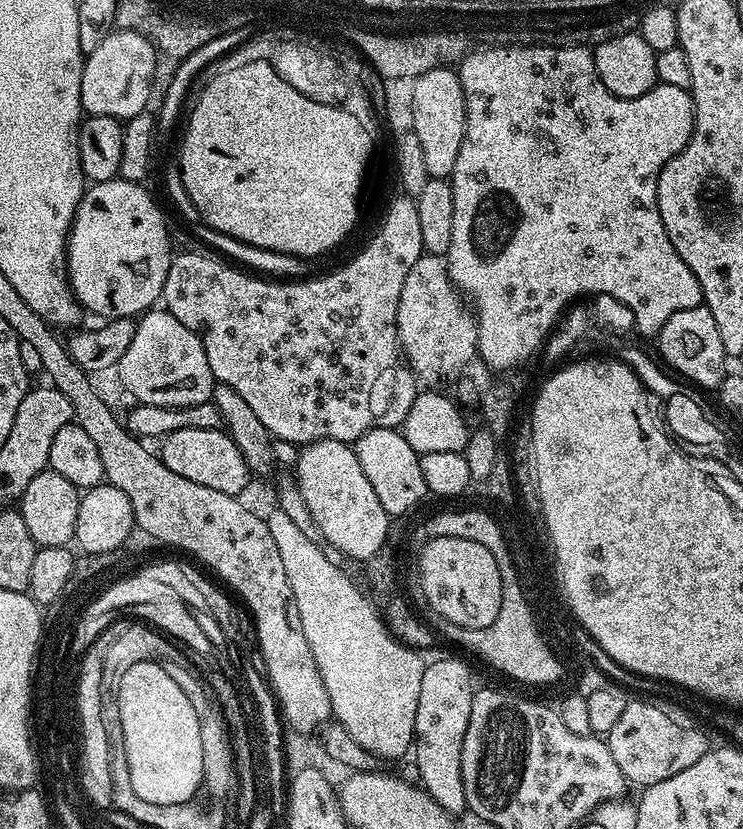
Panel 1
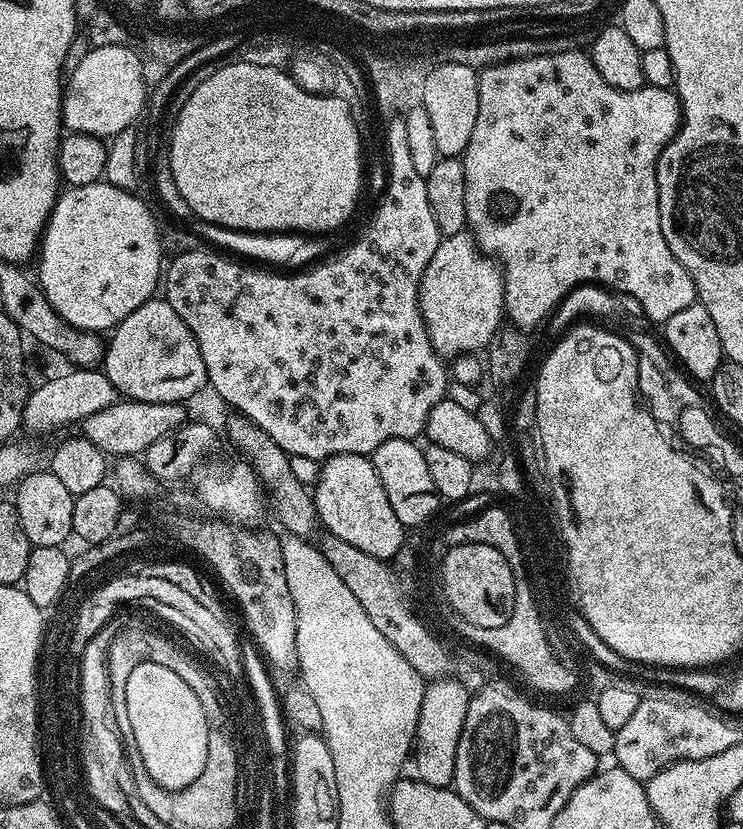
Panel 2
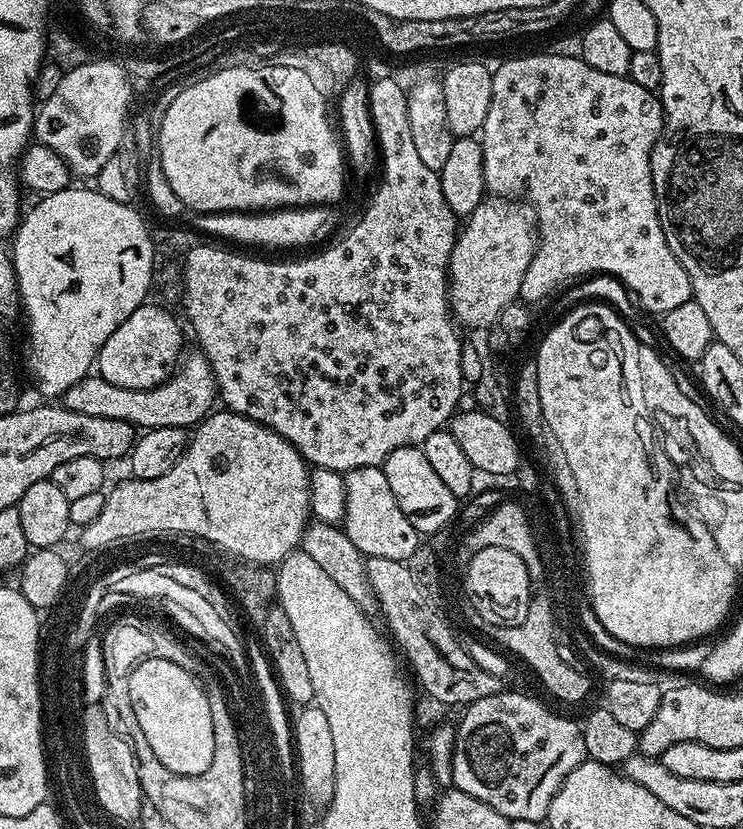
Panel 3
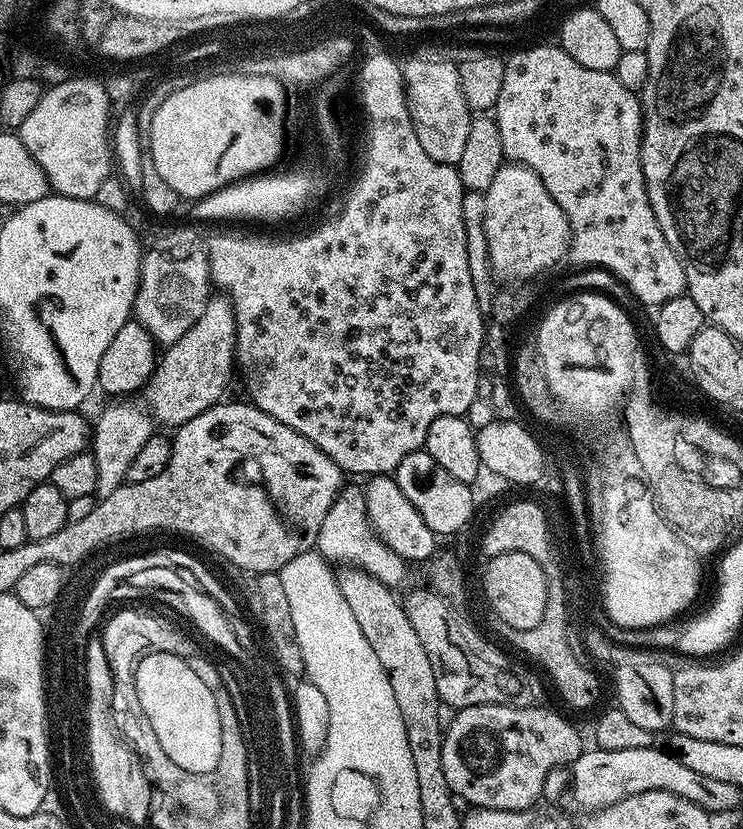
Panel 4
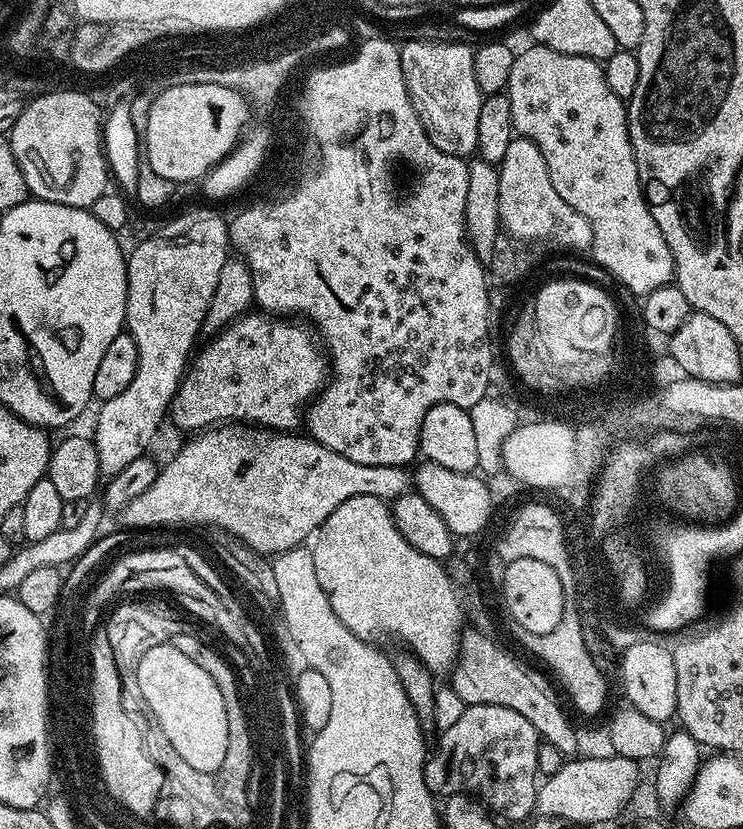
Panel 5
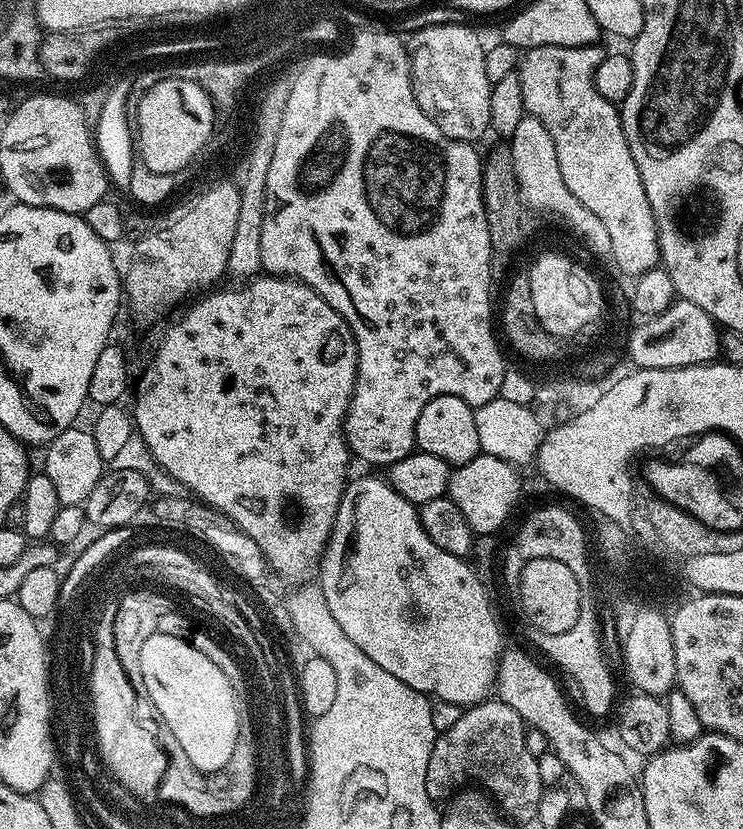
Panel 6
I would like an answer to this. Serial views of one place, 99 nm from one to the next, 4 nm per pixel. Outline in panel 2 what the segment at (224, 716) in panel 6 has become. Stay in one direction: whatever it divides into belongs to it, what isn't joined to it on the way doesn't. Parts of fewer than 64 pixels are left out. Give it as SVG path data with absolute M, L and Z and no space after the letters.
M146 660L143 664L132 665L129 672L130 678L126 681L126 714L130 714L130 726L134 730L138 754L142 754L142 762L158 786L168 792L182 790L190 786L190 782L194 782L194 778L198 778L206 766L207 722L202 702L191 683L184 676L174 674L174 670L166 670L166 666Z

